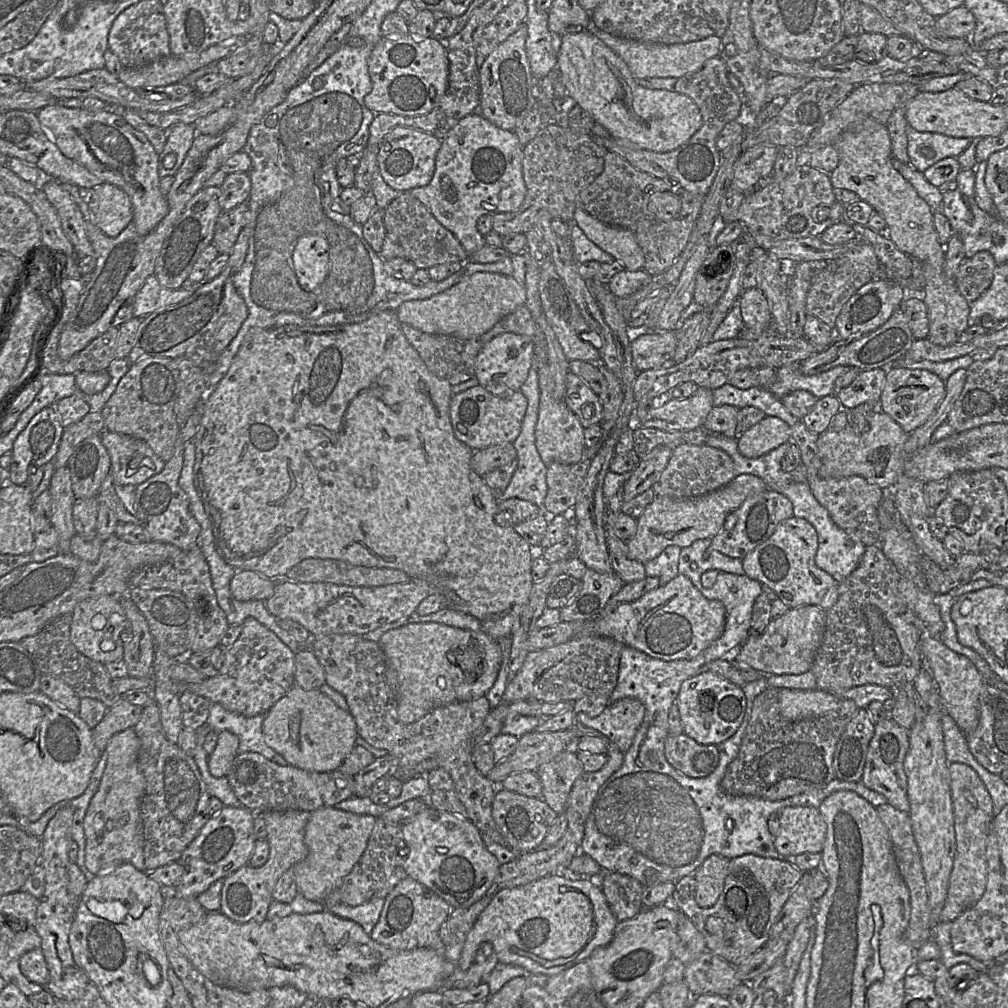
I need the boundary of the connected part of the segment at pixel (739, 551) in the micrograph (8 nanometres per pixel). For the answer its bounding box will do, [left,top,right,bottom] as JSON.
[711,489,793,559]

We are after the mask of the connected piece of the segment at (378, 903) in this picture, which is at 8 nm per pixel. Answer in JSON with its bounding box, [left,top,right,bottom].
[326,898,385,934]

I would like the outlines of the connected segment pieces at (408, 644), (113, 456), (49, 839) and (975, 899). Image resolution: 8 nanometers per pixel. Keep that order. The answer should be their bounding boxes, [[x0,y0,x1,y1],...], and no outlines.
[[378,622,502,724],[101,430,165,486],[35,803,92,1000],[939,763,995,923]]

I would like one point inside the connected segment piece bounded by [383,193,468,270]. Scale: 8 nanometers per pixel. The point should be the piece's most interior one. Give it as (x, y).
(425, 242)

